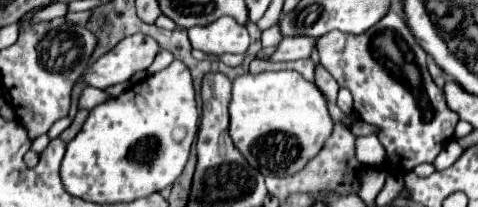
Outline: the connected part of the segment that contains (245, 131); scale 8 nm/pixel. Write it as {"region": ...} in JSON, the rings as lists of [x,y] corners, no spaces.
{"region":[[[298,72],[244,74],[232,84],[230,136],[248,164],[264,176],[292,176],[300,172],[324,148],[332,128],[334,120],[322,90]]]}

